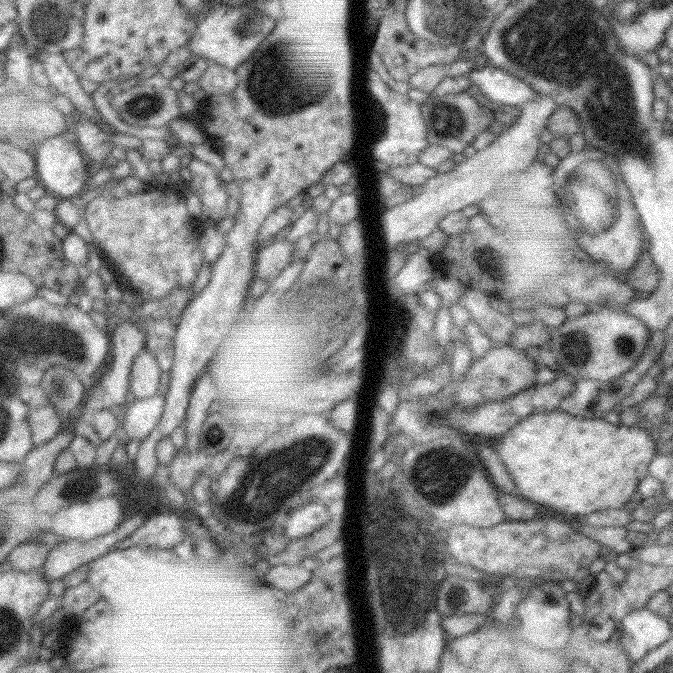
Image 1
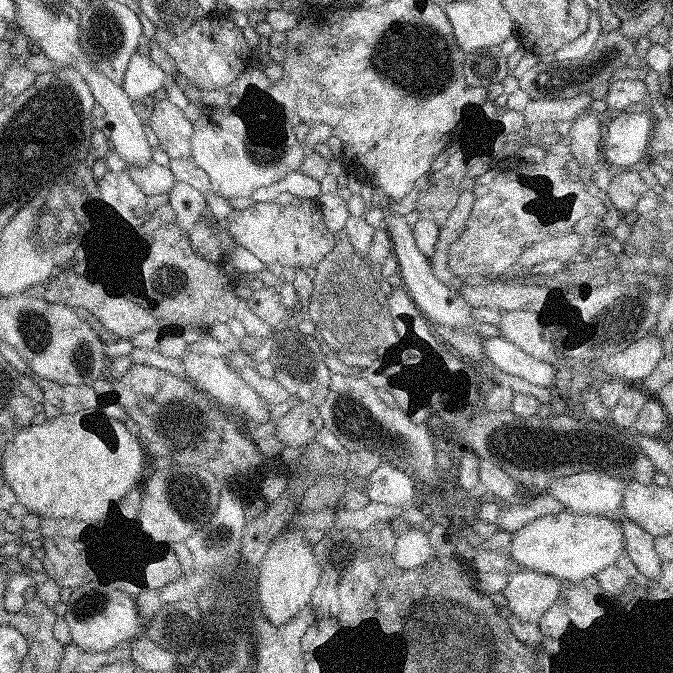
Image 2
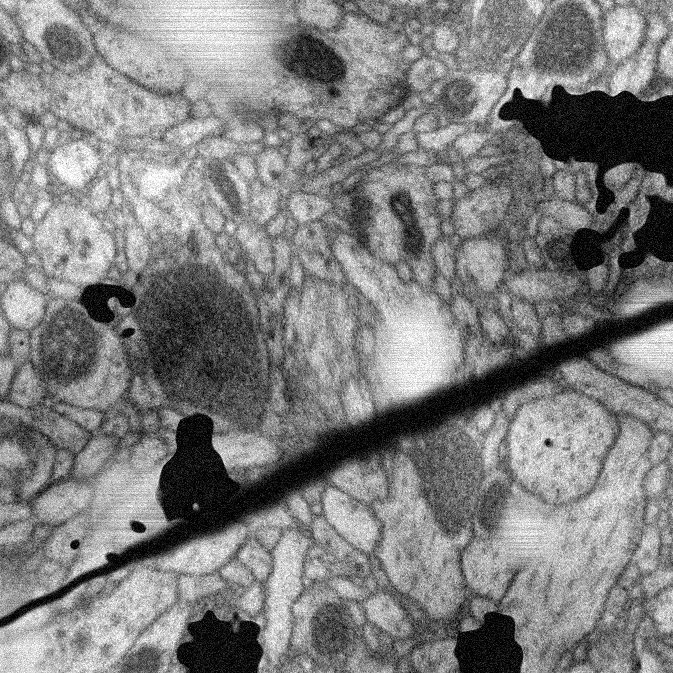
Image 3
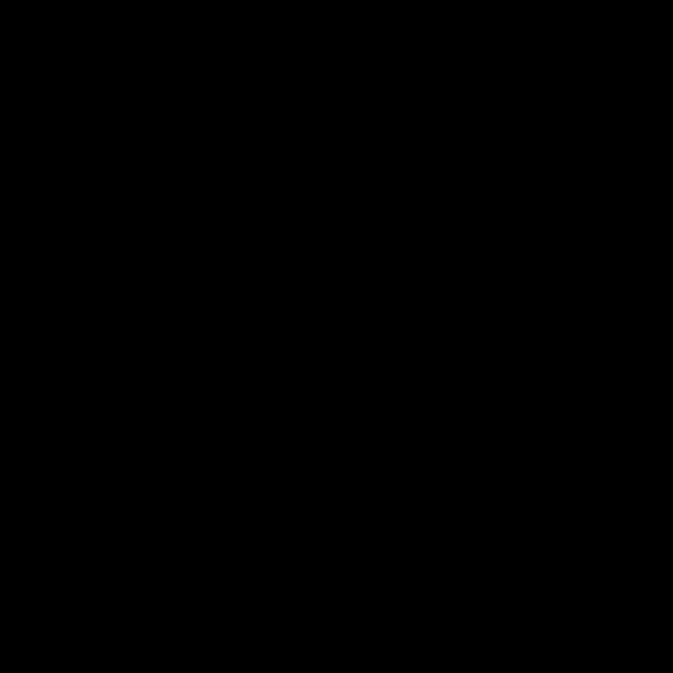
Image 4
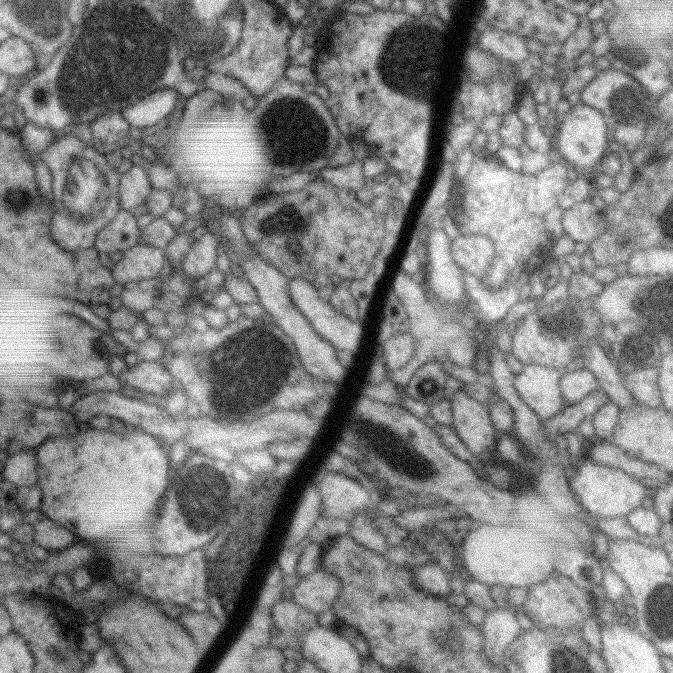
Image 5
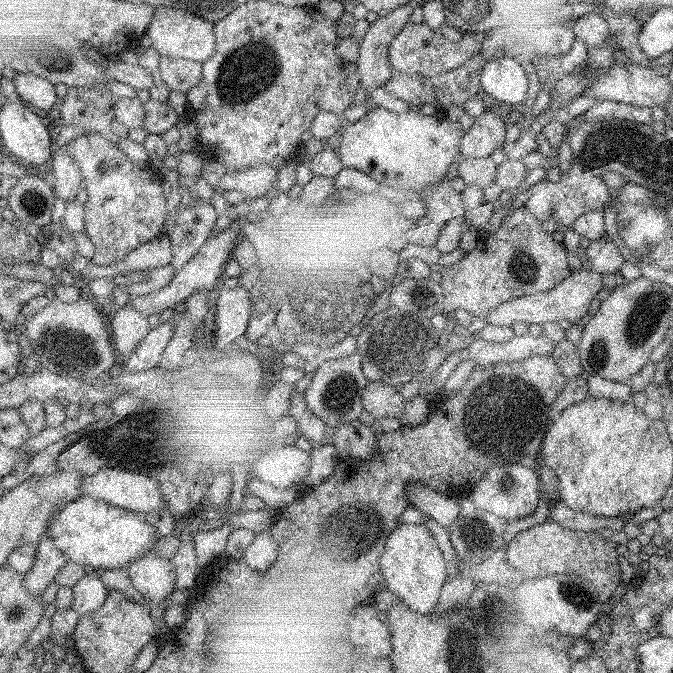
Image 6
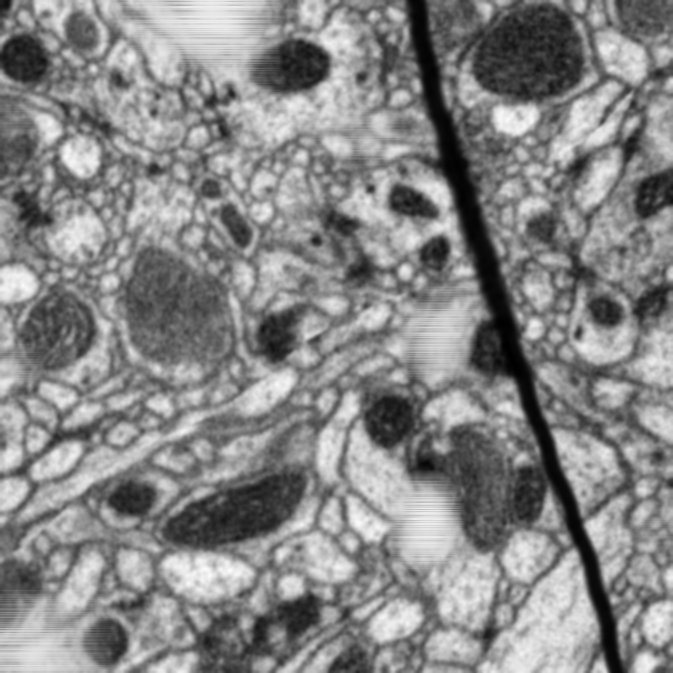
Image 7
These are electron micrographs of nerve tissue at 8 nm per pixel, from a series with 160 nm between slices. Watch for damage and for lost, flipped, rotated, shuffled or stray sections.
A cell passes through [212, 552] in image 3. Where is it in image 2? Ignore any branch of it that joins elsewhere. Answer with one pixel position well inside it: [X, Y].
[567, 547]

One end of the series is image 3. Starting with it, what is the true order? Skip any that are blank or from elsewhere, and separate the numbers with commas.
3, 7, 5, 1, 2, 6

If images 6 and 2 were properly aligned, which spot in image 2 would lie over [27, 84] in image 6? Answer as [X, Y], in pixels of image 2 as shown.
[630, 87]

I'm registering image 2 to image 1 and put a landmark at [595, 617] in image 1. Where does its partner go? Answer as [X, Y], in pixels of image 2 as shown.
[36, 632]

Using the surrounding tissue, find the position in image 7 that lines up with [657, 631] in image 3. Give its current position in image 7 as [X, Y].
[651, 635]

